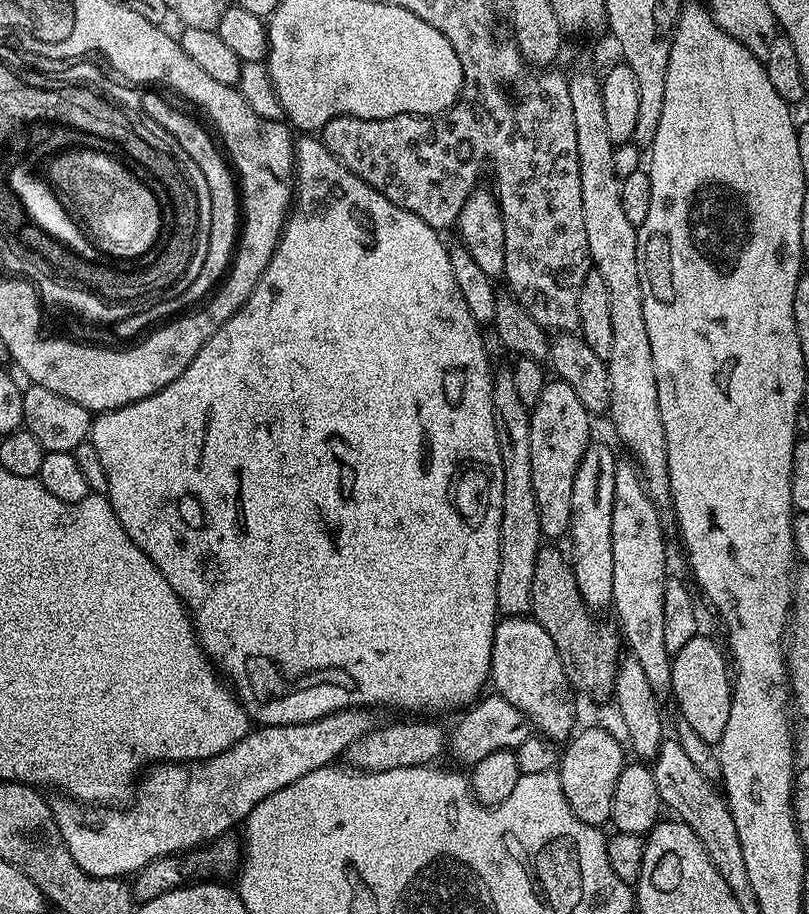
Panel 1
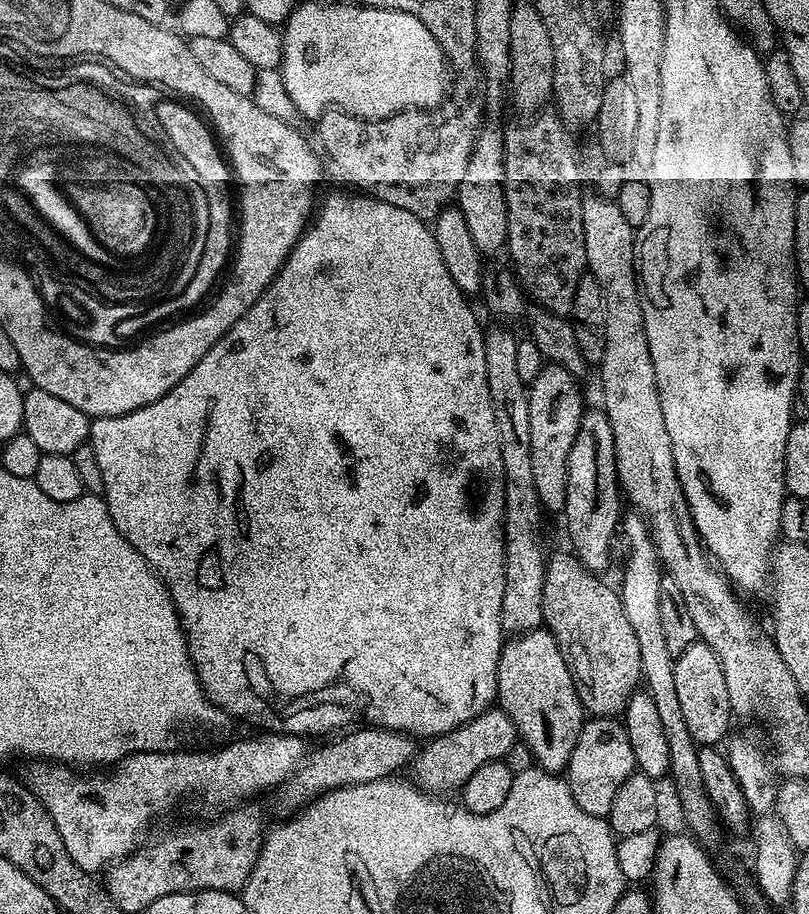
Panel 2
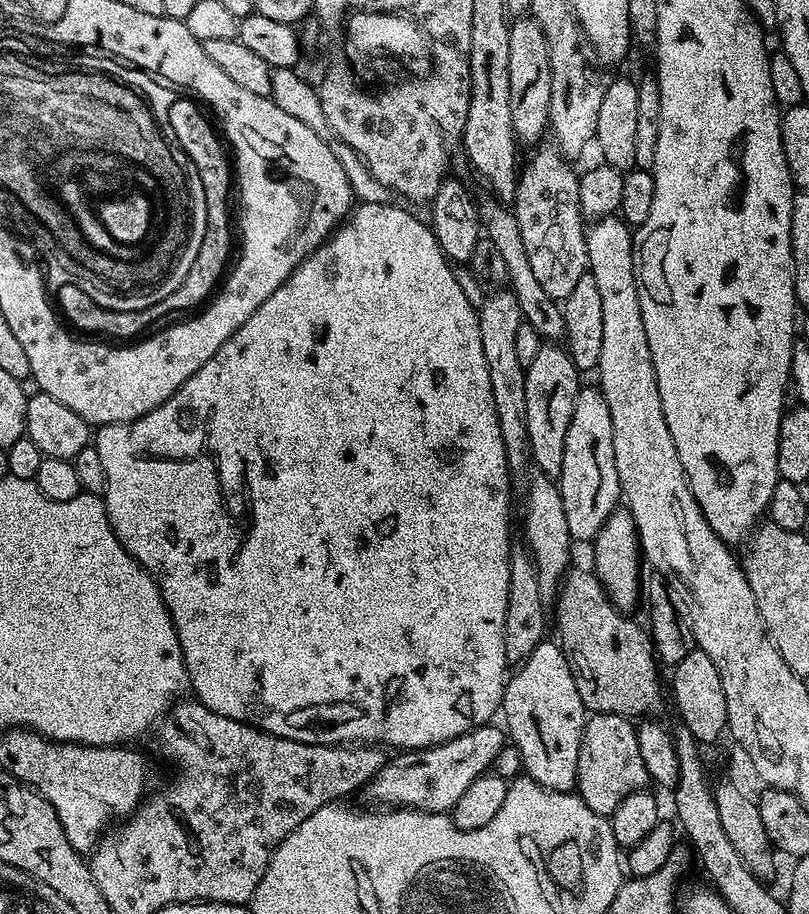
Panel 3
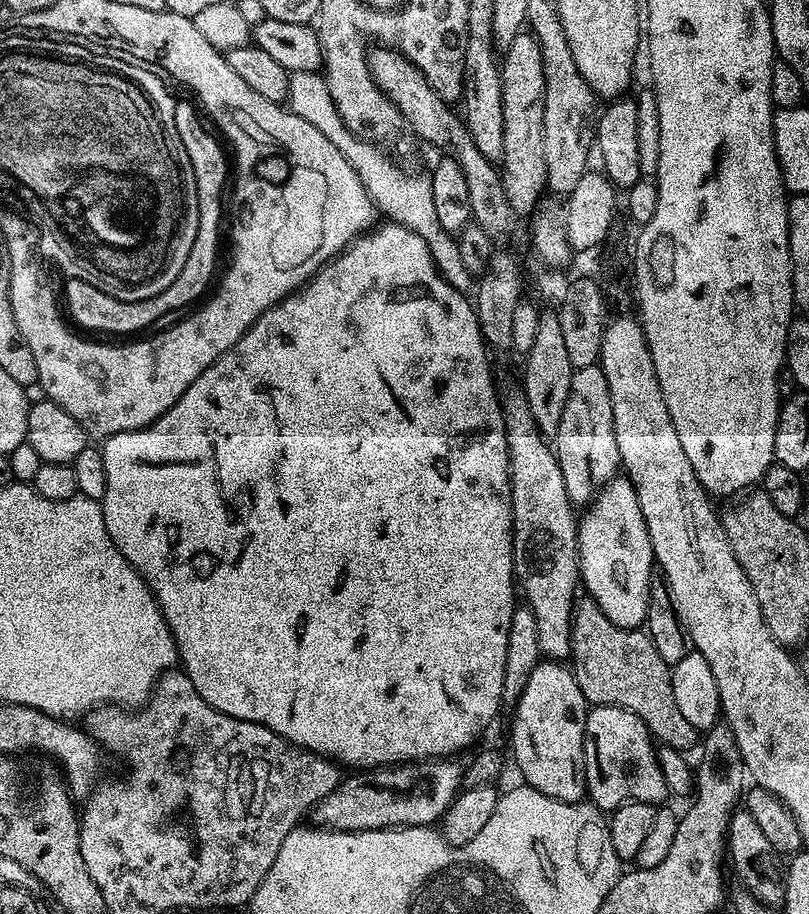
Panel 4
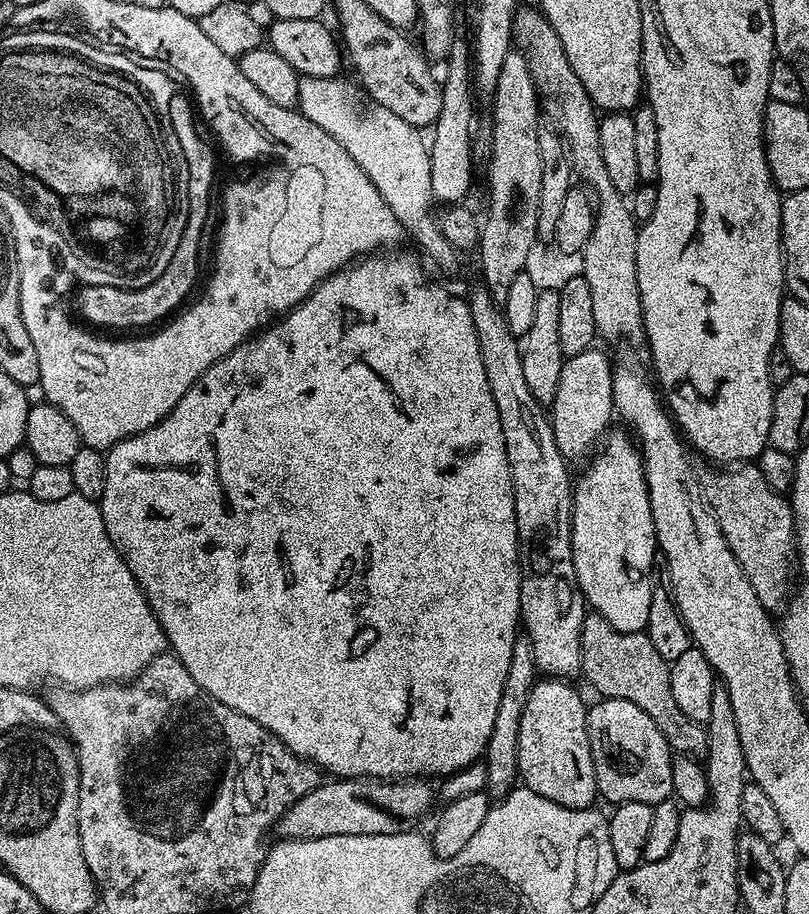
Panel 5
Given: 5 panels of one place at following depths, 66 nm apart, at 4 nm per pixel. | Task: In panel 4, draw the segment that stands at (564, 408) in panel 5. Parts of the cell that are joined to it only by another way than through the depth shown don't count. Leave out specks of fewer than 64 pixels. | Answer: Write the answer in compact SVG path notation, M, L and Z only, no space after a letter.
M599 363L573 371L570 398L566 400L566 410L562 412L562 422L554 437L554 451L566 481L566 494L570 494L574 506L591 505L617 476L620 455L614 438L614 410L610 410L610 390Z

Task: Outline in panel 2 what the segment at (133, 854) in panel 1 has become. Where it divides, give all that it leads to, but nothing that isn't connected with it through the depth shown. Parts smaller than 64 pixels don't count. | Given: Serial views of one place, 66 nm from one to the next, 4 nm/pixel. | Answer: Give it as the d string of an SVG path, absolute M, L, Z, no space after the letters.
M269 732L263 734L252 734L256 736L248 736L245 740L236 740L233 744L228 744L225 748L216 748L213 752L180 752L181 750L169 750L167 752L135 752L132 756L125 756L119 764L113 764L107 769L105 776L79 776L77 769L72 766L65 766L55 762L28 762L24 768L24 776L22 775L22 783L33 796L36 801L43 806L50 814L50 818L54 822L54 826L58 826L58 834L62 834L62 846L66 846L66 854L70 854L70 858L74 858L74 862L84 872L93 874L103 873L105 869L116 863L117 860L126 860L137 848L145 843L144 835L148 832L152 820L156 820L159 816L164 816L179 800L184 800L187 796L204 796L204 804L208 808L220 808L216 810L231 810L237 806L243 805L251 796L256 796L259 792L264 792L267 788L272 790L279 789L284 781L296 775L297 768L304 763L306 759L306 751L304 752L304 744L306 744L303 736L290 736L286 732Z

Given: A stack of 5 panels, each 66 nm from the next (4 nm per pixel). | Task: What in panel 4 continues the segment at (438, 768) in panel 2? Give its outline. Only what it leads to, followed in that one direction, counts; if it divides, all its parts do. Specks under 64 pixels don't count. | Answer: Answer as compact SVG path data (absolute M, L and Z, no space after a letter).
M429 758L423 762L409 762L399 766L388 766L383 770L364 770L359 774L345 775L339 787L335 788L314 812L320 815L319 823L337 832L365 832L383 828L427 828L443 817L444 811L452 805L452 799L461 791L464 783L465 765L456 758Z

